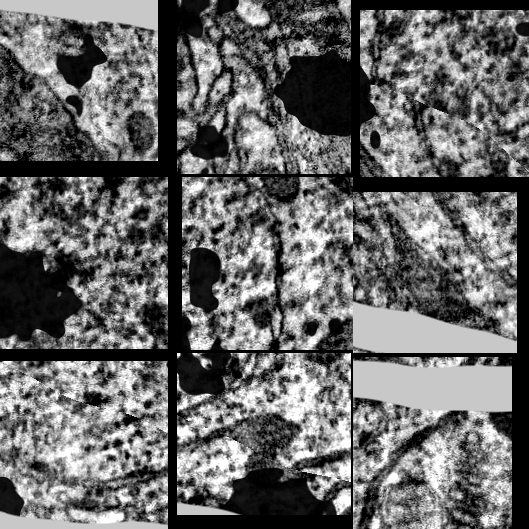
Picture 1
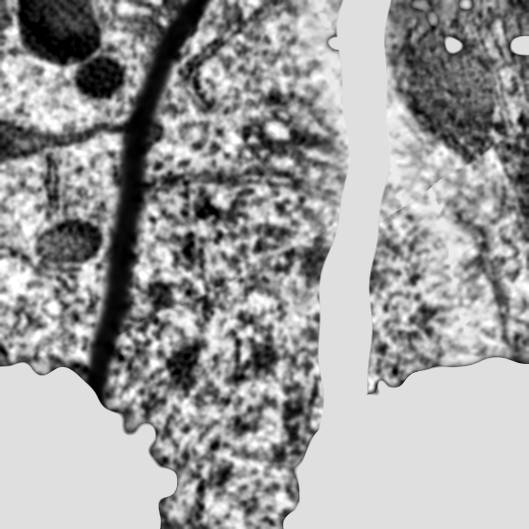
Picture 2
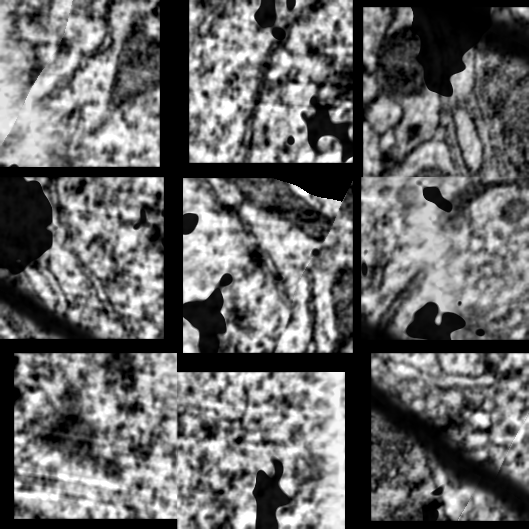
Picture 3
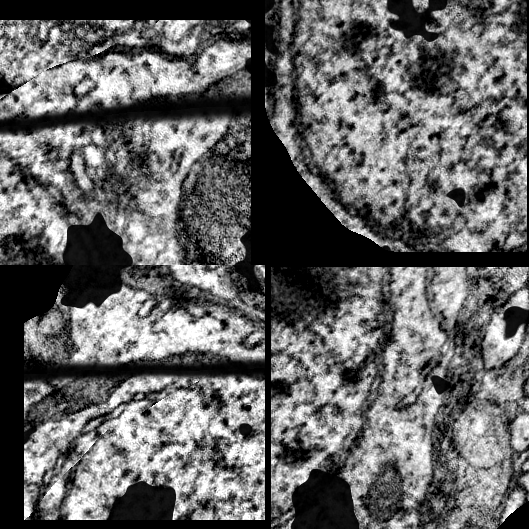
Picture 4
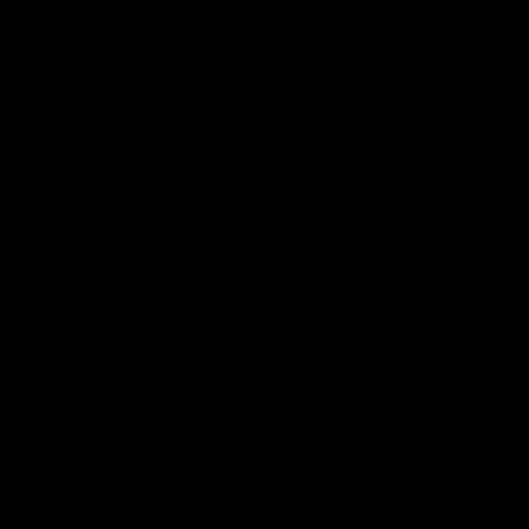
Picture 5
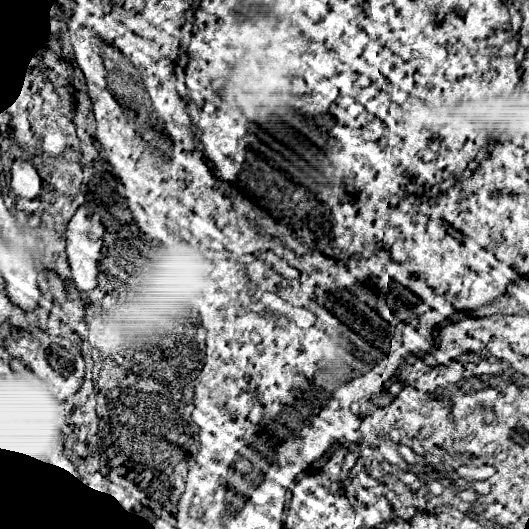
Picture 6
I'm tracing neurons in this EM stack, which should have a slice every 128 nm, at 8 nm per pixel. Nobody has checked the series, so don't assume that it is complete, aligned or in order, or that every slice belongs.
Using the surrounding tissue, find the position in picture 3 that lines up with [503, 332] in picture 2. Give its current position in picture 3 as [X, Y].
[62, 218]

